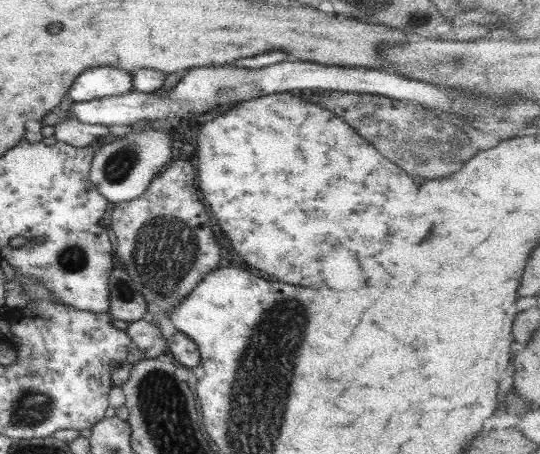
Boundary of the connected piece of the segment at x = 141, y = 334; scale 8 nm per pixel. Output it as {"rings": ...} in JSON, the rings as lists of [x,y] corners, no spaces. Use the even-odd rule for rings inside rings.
{"rings":[[[143,319],[130,322],[124,332],[135,348],[143,353],[143,359],[155,359],[166,351],[166,340],[151,322]]]}

